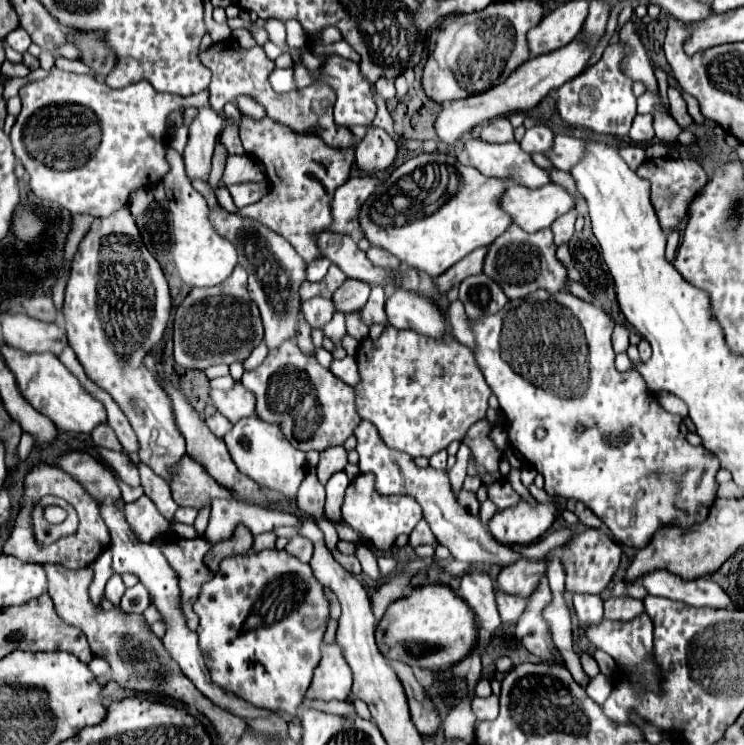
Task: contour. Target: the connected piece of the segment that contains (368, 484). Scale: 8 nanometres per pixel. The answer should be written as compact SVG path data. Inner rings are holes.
M361 473L349 483L341 511L343 511L343 521L351 529L355 529L365 539L369 539L375 549L385 551L385 553L393 549L395 539L399 535L403 535L403 533L409 535L413 531L413 527L421 521L421 507L417 505L417 501L413 501L413 497L409 497L409 495L377 493L377 489L373 485L373 473Z

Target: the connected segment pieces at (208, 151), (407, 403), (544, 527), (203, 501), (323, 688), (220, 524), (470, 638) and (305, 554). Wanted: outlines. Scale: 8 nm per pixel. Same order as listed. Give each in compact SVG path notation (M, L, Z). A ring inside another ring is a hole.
M199 109L197 119L189 127L189 143L183 153L187 177L191 181L201 179L209 185L213 147L223 127L225 127L225 119L221 119L213 109Z
M385 327L377 341L361 341L357 365L361 381L355 385L355 401L361 419L371 421L391 449L403 451L411 457L431 457L433 453L445 449L451 441L461 441L467 429L487 413L491 389L485 383L481 369L477 369L473 351L453 337L431 341L415 331L397 331L393 327Z
M521 501L515 507L497 511L489 521L489 533L493 533L495 541L501 541L501 545L529 545L535 539L539 539L543 533L549 531L549 527L553 525L557 513L559 513L559 509L553 503L549 503L549 505L545 505L545 503L531 505L527 501Z
M189 455L181 457L181 465L177 465L177 473L173 473L169 487L179 507L201 509L211 505L211 499L215 497L231 497L229 491L217 485L217 481L213 481L213 477L209 477L209 473L205 473L205 469Z
M337 643L321 647L323 657L311 681L311 699L345 701L351 693L351 669Z
M217 499L211 505L211 512L205 537L211 541L221 541L229 535L229 529L235 529L237 523L243 523L251 529L253 535L259 535L263 531L271 531L280 526L297 525L297 513L290 507L284 511L261 509L257 505L237 501L237 499Z
M425 583L415 587L409 595L393 601L383 619L375 627L375 637L381 653L391 661L401 661L409 667L433 669L441 665L455 665L477 643L477 617L469 605L445 585ZM381 631L381 641L379 641Z
M295 537L287 543L287 553L299 557L303 563L309 563L313 555L313 543L307 537Z

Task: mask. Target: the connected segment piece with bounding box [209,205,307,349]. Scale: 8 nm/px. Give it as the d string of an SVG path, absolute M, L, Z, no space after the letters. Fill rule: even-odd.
M217 205L215 211L209 211L209 221L217 233L229 239L237 249L237 261L247 271L247 291L257 303L265 327L265 343L269 349L279 349L283 341L295 339L297 335L297 315L301 311L299 287L307 279L307 265L297 257L297 251L285 241L279 233L257 225L249 217L237 217Z

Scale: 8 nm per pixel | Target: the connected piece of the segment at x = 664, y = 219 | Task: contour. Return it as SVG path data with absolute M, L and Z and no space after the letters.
M671 157L647 159L637 169L637 175L651 183L651 203L655 207L655 213L657 213L663 229L675 229L683 221L683 217L687 213L687 203L707 181L707 175L697 161L693 161L693 159L671 159Z

